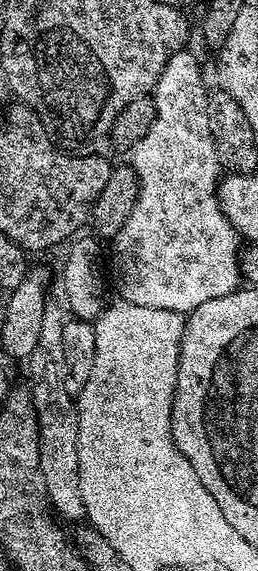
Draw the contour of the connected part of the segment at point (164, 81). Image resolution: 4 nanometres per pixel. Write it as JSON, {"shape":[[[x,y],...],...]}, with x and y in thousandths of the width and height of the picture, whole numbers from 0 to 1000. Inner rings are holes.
{"shape":[[[717,86],[659,100],[605,145],[605,208],[566,240],[504,261],[504,291],[543,319],[531,357],[426,426],[426,482],[450,487],[450,510],[465,515],[453,518],[477,529],[566,534],[566,541],[659,541],[702,548],[767,541],[767,534],[829,527],[829,520],[876,520],[938,496],[938,417],[853,363],[845,329],[860,294],[837,266],[837,243],[822,236],[814,159],[791,154],[775,110],[736,91]]]}

